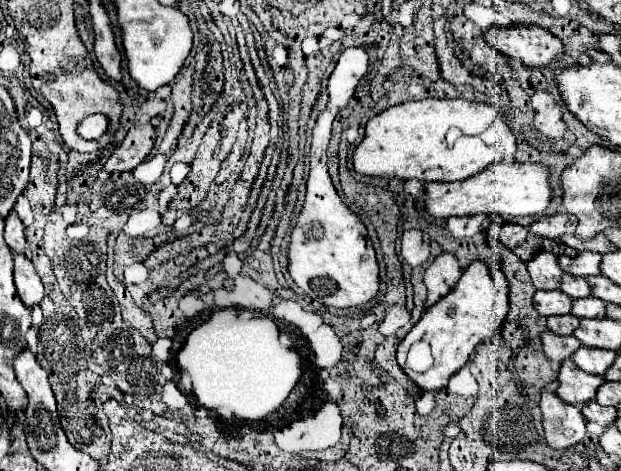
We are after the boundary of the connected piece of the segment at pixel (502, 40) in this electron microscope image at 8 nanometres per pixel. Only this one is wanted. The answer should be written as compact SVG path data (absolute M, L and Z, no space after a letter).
M494 24L486 32L486 40L504 56L512 56L530 66L542 66L562 56L560 38L532 24Z

